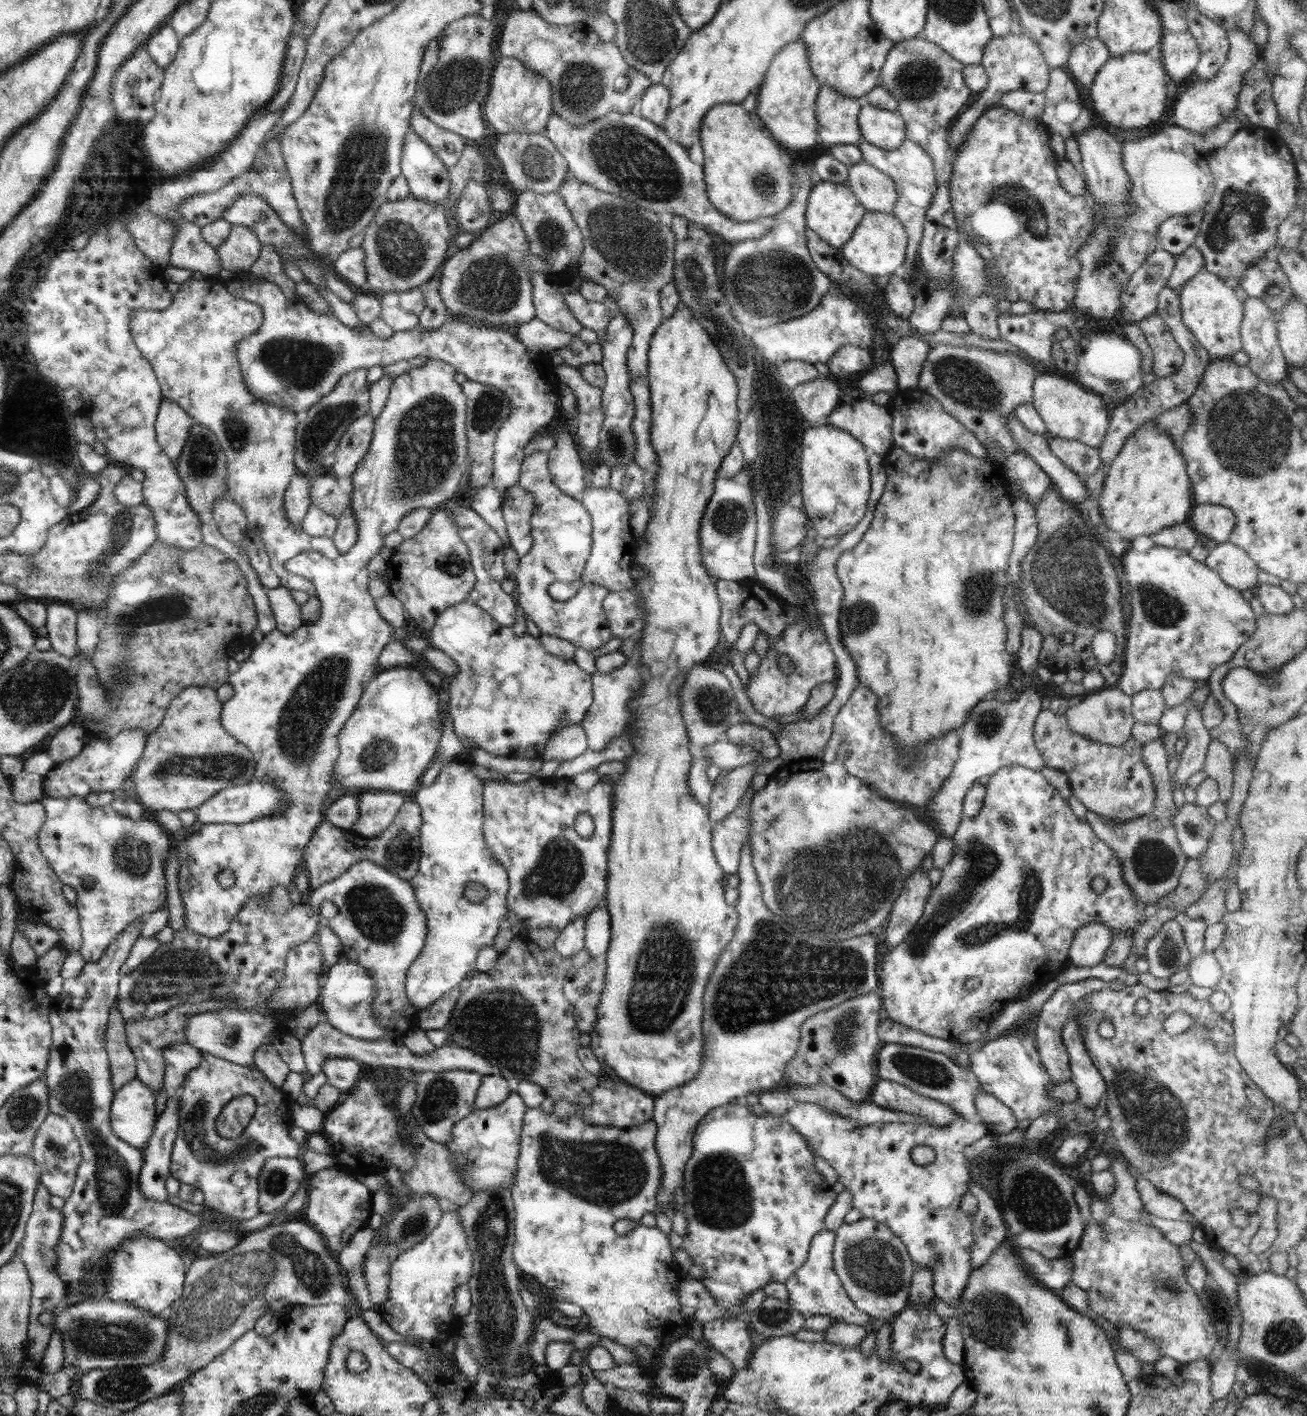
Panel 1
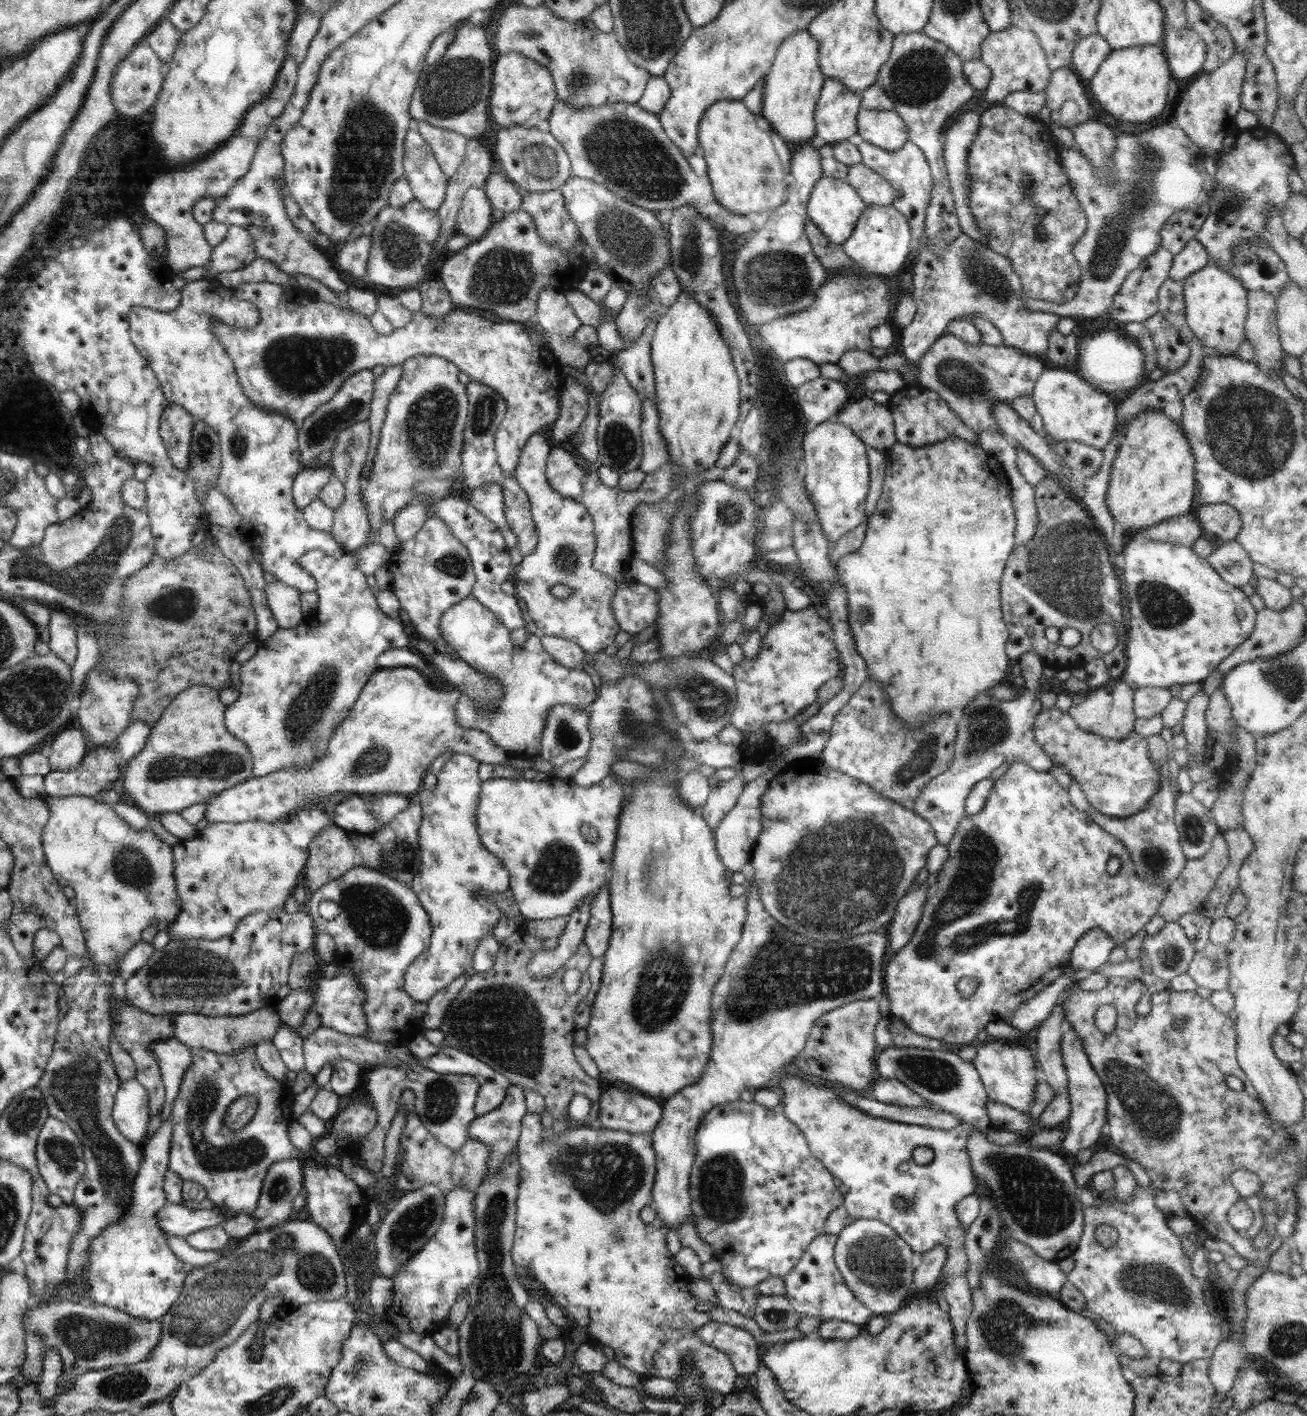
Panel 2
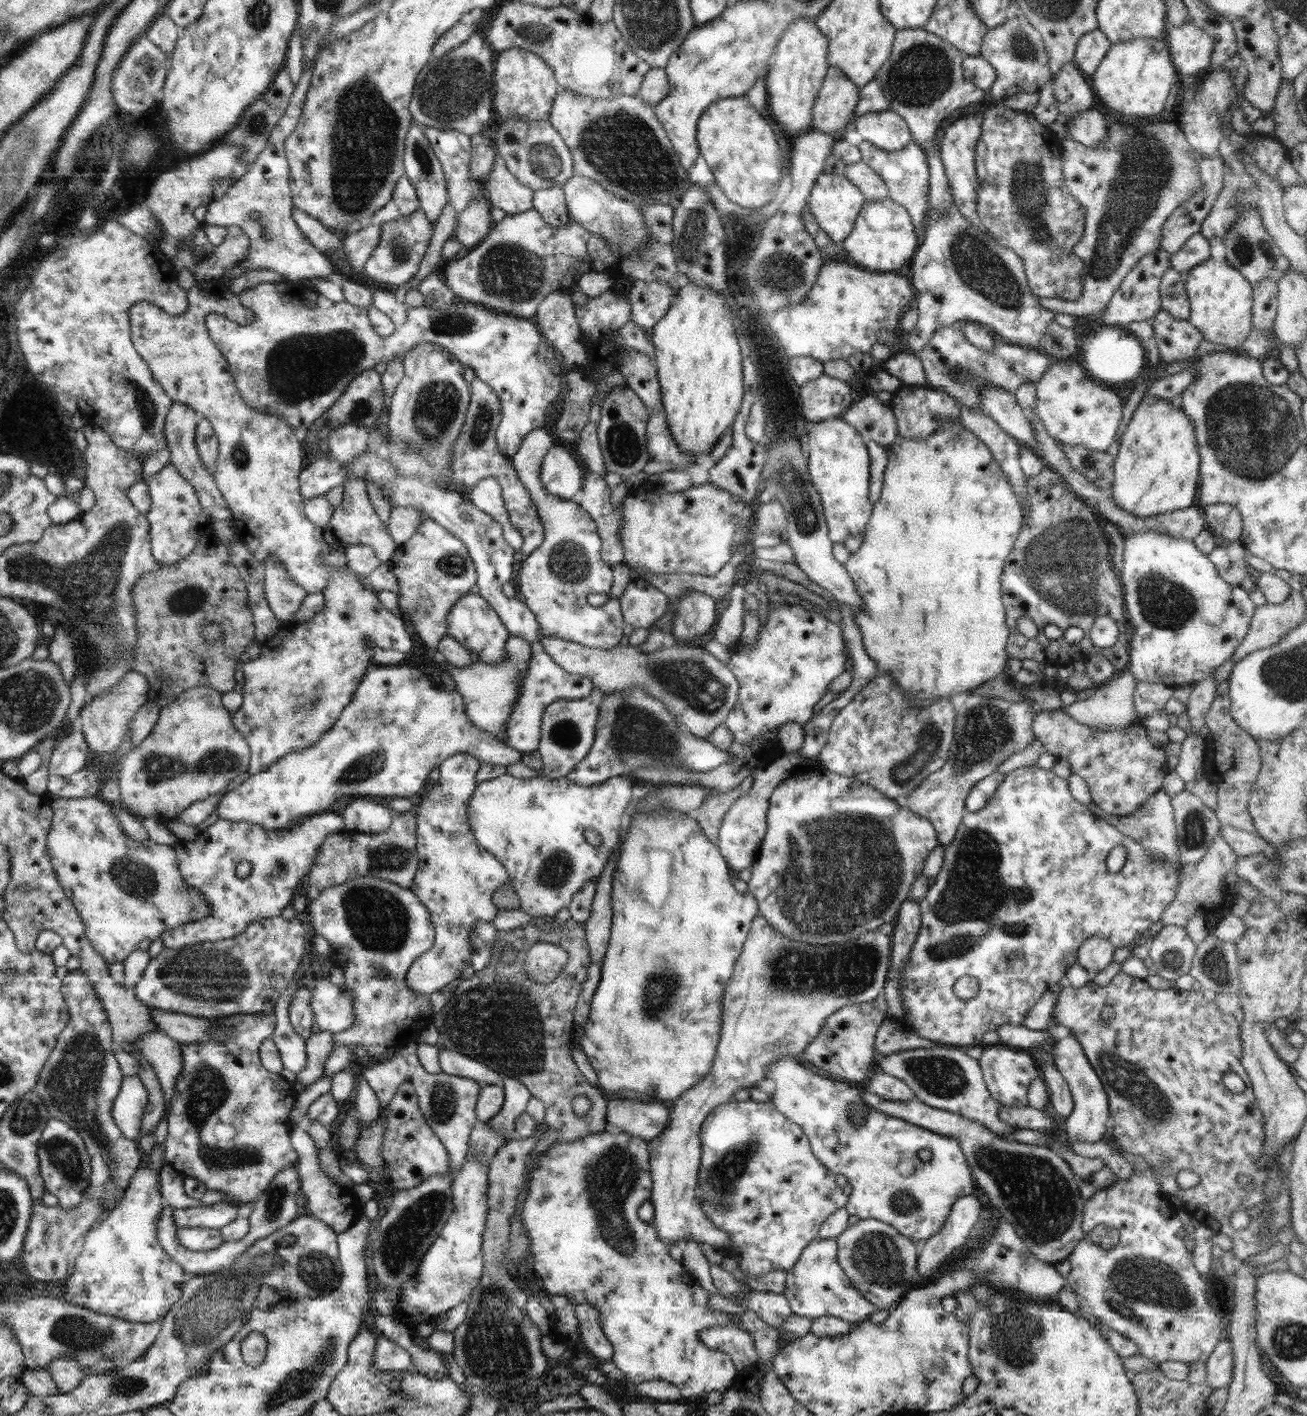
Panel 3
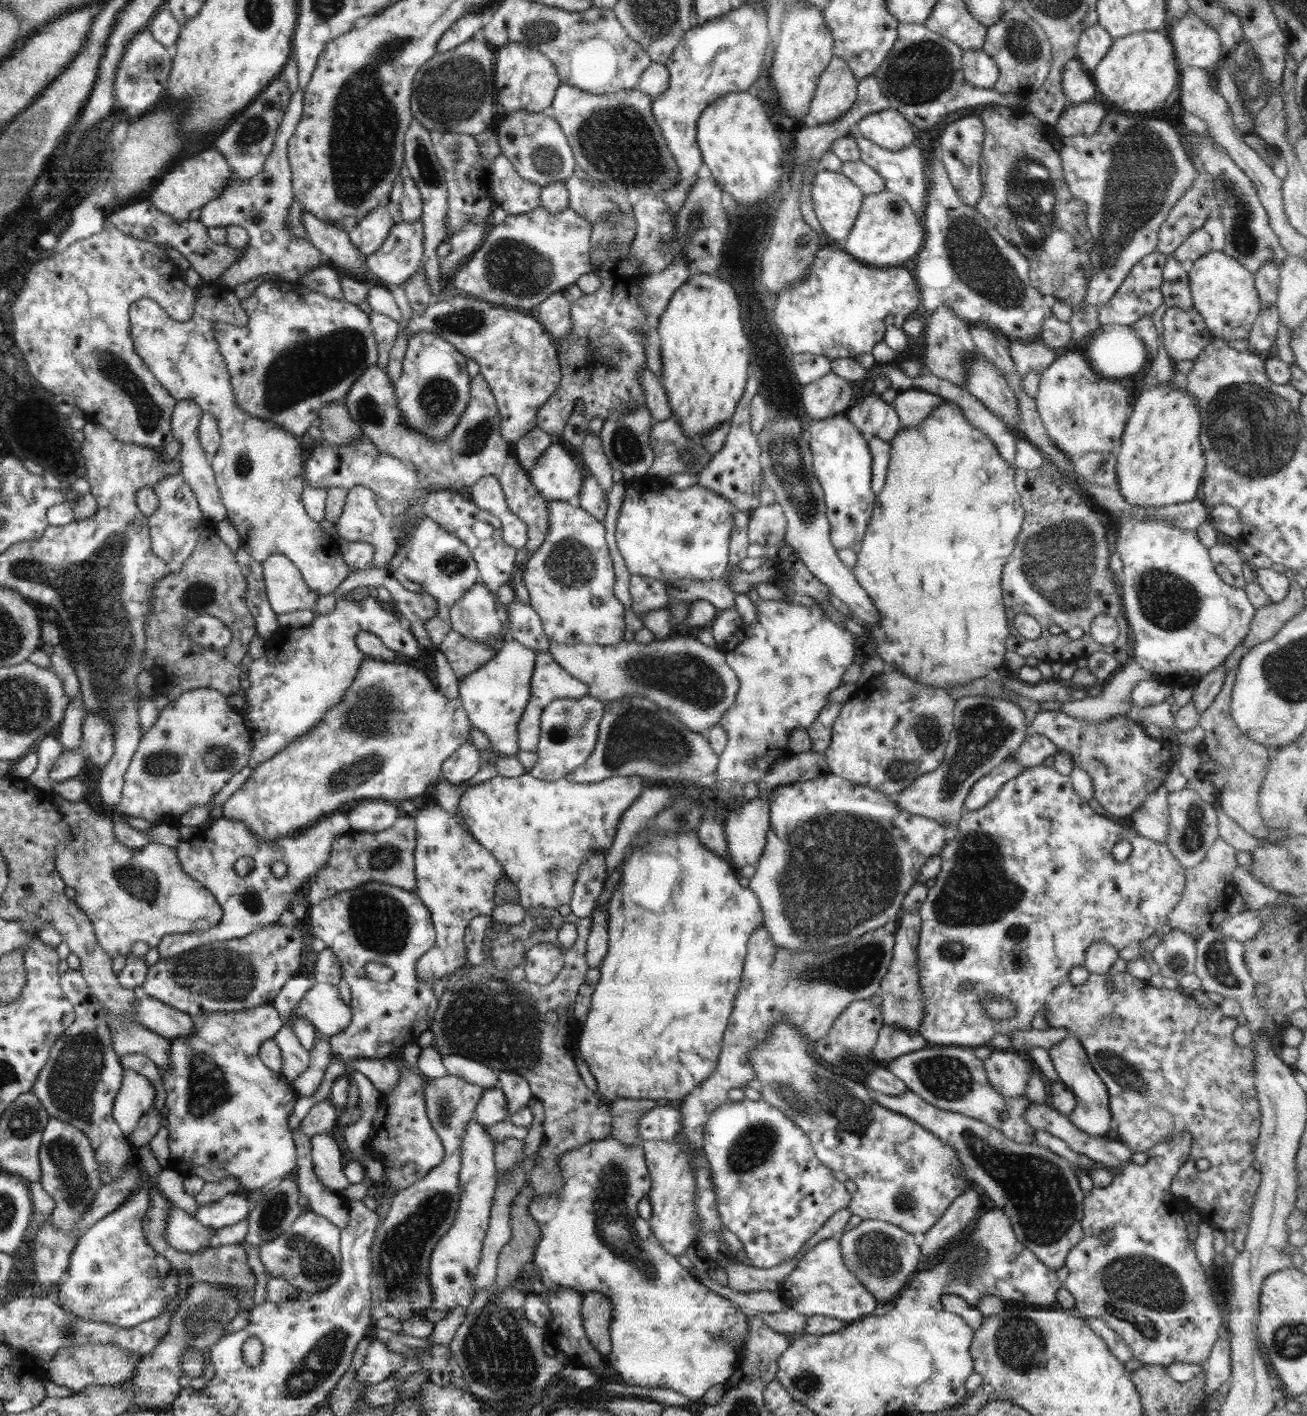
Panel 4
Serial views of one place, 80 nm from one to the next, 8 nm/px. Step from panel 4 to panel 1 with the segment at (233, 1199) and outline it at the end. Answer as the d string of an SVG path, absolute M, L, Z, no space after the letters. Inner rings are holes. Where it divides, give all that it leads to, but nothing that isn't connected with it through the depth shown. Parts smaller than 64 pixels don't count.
M142 921L125 928L104 951L104 956L96 962L88 962L82 972L73 979L64 979L61 993L53 998L49 1010L51 1024L50 1054L44 1080L48 1087L49 1110L64 1117L73 1128L81 1148L82 1162L77 1172L71 1196L61 1208L64 1217L64 1228L60 1234L60 1242L55 1246L57 1276L67 1284L77 1283L80 1278L97 1272L106 1262L104 1258L111 1254L111 1250L138 1233L145 1233L160 1240L176 1240L185 1237L198 1229L204 1220L202 1213L188 1213L188 1211L173 1206L170 1202L152 1202L146 1200L138 1188L138 1177L144 1163L143 1151L134 1148L120 1140L110 1126L111 1104L116 1089L113 1088L110 1063L106 1044L106 1031L111 1008L115 1004L121 977L120 969L138 937L141 936Z

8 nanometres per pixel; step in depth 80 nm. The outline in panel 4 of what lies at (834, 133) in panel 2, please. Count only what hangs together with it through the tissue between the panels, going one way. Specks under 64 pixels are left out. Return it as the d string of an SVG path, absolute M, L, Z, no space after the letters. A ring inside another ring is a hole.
M833 56L817 80L817 87L809 104L808 116L815 124L828 124L842 118L857 99L854 73L839 56Z

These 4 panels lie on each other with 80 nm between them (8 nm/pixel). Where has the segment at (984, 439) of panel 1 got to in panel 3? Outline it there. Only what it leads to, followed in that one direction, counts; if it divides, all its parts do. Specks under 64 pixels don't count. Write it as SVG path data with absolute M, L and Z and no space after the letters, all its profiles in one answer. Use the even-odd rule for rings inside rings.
M958 324L941 326L936 330L928 345L917 357L923 364L926 375L925 384L929 384L930 389L944 391L957 400L959 407L965 406L966 408L979 408L980 393L985 384L995 384L995 386L1014 393L1015 389L1024 382L1037 383L1046 369L1054 362L1040 348L1030 349L1010 345L1003 341L996 343L992 354L986 354L964 337Z

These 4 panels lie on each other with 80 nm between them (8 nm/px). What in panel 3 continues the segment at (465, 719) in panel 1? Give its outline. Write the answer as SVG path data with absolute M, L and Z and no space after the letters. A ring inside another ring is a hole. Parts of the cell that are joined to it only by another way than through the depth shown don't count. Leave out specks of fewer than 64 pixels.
M474 590L454 603L454 606L448 611L446 622L446 635L455 638L458 644L471 650L478 663L499 664L507 658L505 648L510 634L498 613L490 608L489 602L486 602L486 599L476 594ZM540 641L531 644L531 659L527 671L524 673L520 699L516 700L516 708L512 710L508 722L506 722L505 736L508 736L509 748L514 748L521 754L533 753L538 749L541 736L541 721L548 705L557 700L580 700L588 697L593 690L592 681L578 674L570 674L552 660L552 657L544 650Z

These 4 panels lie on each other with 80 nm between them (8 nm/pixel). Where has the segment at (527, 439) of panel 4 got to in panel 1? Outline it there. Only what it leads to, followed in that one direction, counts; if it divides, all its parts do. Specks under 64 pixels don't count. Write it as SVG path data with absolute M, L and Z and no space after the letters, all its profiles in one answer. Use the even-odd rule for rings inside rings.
M538 451L526 455L522 461L518 485L534 495L535 507L530 519L532 548L528 554L519 558L518 573L514 573L515 597L517 604L523 608L527 618L538 626L541 634L558 636L591 652L613 638L602 606L609 590L595 582L584 582L576 595L566 601L555 600L548 593L548 586L552 582L581 580L593 543L590 514L580 501L564 494L552 484L547 467L548 457L548 452Z

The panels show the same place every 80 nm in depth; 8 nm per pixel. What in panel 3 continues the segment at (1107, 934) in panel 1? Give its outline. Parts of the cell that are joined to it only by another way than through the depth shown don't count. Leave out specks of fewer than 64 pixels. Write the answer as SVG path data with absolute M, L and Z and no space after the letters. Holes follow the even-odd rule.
M1103 936L1087 938L1078 949L1078 965L1093 975L1113 963L1116 947Z

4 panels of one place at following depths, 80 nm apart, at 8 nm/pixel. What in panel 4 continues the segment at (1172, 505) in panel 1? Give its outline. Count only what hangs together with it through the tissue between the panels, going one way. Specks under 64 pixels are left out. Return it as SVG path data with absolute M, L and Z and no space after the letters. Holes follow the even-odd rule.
M1165 382L1142 389L1134 397L1132 405L1132 414L1121 436L1120 452L1116 454L1115 469L1120 485L1119 491L1124 500L1130 504L1148 507L1190 502L1197 498L1204 480L1205 458L1199 441L1202 423L1195 396L1180 390L1177 385L1171 386L1169 382Z

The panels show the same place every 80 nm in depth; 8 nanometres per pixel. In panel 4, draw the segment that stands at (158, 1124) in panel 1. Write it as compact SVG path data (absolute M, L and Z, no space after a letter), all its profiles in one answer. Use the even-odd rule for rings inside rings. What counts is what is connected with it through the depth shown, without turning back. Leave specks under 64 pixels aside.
M144 1178L142 1188L140 1188L138 1192L134 1192L134 1194L130 1196L130 1200L126 1200L126 1202L124 1202L124 1206L120 1206L116 1210L109 1212L106 1216L104 1216L104 1218L102 1218L102 1220L90 1226L79 1236L77 1242L75 1243L74 1250L70 1255L67 1274L64 1276L63 1280L58 1282L58 1287L56 1289L57 1292L54 1300L56 1301L56 1304L60 1306L60 1308L67 1310L71 1315L76 1315L78 1318L87 1321L108 1323L122 1328L135 1327L137 1324L156 1318L161 1312L165 1311L166 1303L168 1303L168 1301L172 1299L172 1295L178 1291L179 1272L175 1268L172 1268L170 1262L168 1262L168 1260L166 1260L161 1254L158 1254L148 1244L146 1238L144 1238L144 1232L142 1232L142 1221L144 1221L146 1213L150 1210L150 1194L148 1194L148 1189L150 1188L152 1188L151 1182L148 1182L148 1180Z

